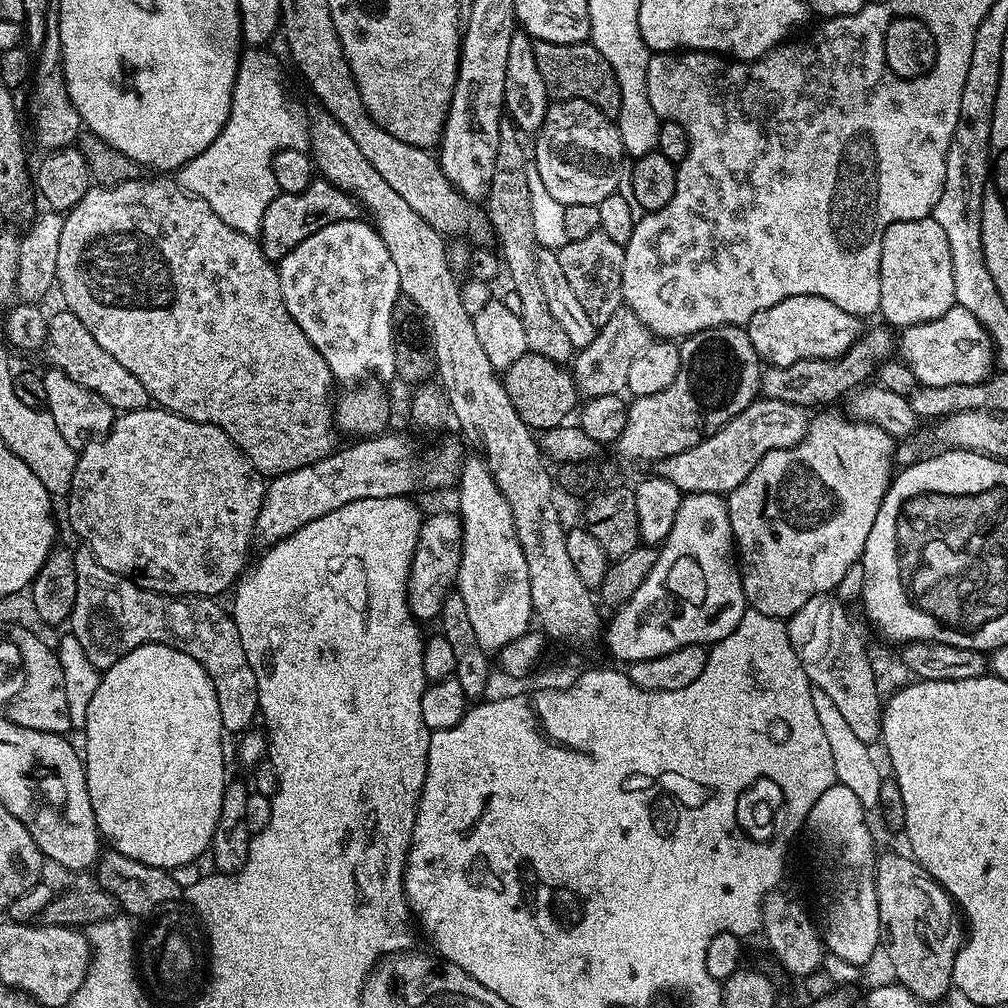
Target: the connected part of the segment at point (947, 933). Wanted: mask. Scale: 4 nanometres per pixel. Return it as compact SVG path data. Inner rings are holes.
M881 851L877 855L876 893L882 952L888 955L888 960L896 971L895 979L919 1000L935 1002L942 999L947 994L948 988L950 992L953 987L954 958L962 943L962 920L958 915L957 905L944 891L944 887L937 880L933 880L917 860L913 860L911 855L905 853L903 856L900 852Z

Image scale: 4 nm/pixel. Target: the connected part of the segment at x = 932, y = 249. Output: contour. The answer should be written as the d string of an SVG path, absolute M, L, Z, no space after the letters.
M931 216L894 222L882 234L880 263L882 298L879 315L889 325L903 330L942 318L956 304L954 262L950 262L950 241L942 226Z

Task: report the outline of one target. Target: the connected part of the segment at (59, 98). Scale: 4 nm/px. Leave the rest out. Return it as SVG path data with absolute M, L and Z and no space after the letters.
M52 3L50 14L46 14L46 42L38 49L38 61L34 66L36 93L32 96L32 124L36 127L37 138L45 144L45 149L48 150L75 145L82 131L80 115L66 90L66 74L62 62L62 38L58 34L59 13L59 3Z

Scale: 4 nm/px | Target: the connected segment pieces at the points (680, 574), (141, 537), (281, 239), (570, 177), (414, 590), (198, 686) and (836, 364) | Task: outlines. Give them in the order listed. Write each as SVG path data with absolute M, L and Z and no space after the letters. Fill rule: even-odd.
M690 492L678 506L674 526L663 544L659 545L654 570L646 574L642 586L634 590L622 607L615 609L612 621L607 621L602 640L608 643L608 652L616 660L653 660L691 644L711 646L726 638L742 622L748 608L738 567L738 553L732 539L728 517L728 502L721 494Z
M149 406L142 410L119 413L113 419L109 432L105 432L99 438L89 439L87 446L79 449L72 488L66 495L68 520L72 523L73 530L84 539L83 547L91 552L92 557L102 566L106 566L106 570L124 576L127 580L133 580L140 588L160 592L163 596L216 598L219 597L219 592L226 591L228 587L229 591L249 567L248 551L251 550L252 540L254 541L256 536L256 523L262 510L265 487L265 477L252 465L251 458L221 428L213 424L187 420L159 406Z
M313 178L301 193L280 192L270 206L266 206L266 214L262 218L260 246L263 248L266 258L278 262L294 250L310 234L322 230L322 226L330 226L334 222L343 220L359 220L362 216L360 203L353 196L338 190L329 180Z
M558 100L549 103L548 113L542 122L539 132L535 133L536 140L536 156L534 152L534 167L538 170L538 174L542 178L546 190L552 197L558 198L558 202L563 204L600 204L602 198L610 198L610 194L614 194L620 187L620 171L624 168L624 160L626 161L626 153L622 146L622 138L620 137L620 129L616 127L616 121L611 116L602 114L602 110L598 110L590 102L585 100Z
M438 512L421 521L418 546L411 560L408 579L408 603L412 615L419 621L432 621L439 617L442 602L455 587L457 572L461 566L461 520L457 513Z
M143 644L130 654L126 654L114 666L103 669L98 690L94 690L94 698L90 698L90 710L86 710L86 722L82 729L82 759L84 773L88 779L88 793L94 810L96 824L100 827L100 835L108 840L115 851L121 852L126 858L142 862L146 866L167 868L169 870L183 864L195 864L212 846L212 835L218 826L218 814L222 810L222 798L226 787L224 780L224 739L226 733L222 726L222 714L218 710L218 694L210 674L190 654L165 644Z
M879 323L870 329L867 327L843 355L834 359L800 359L792 364L767 367L761 375L763 397L811 408L810 406L818 403L828 404L841 395L842 398L850 391L863 387L875 377L881 362L891 359L896 352L896 336L893 329L885 323Z

